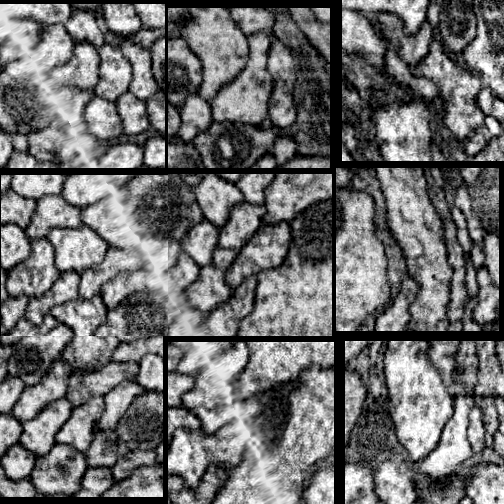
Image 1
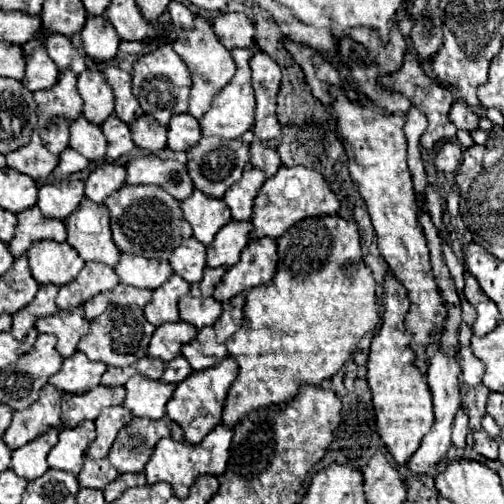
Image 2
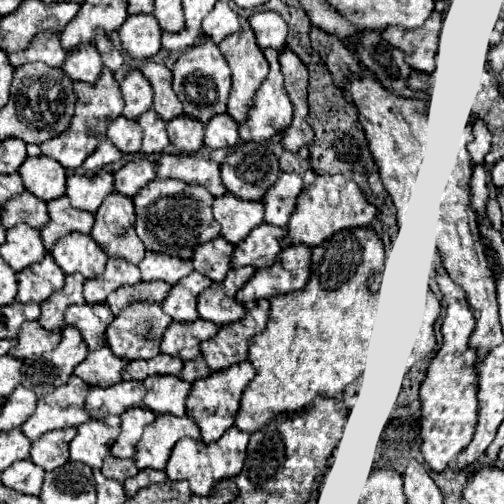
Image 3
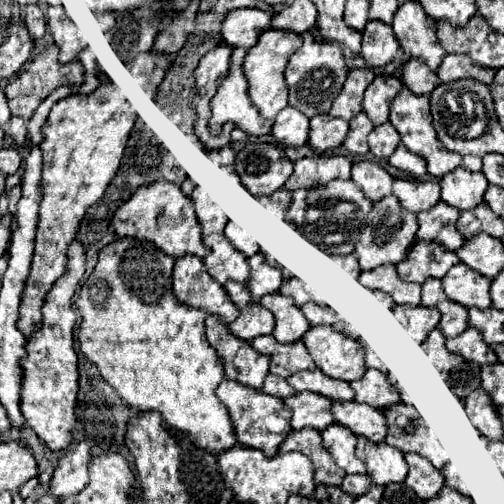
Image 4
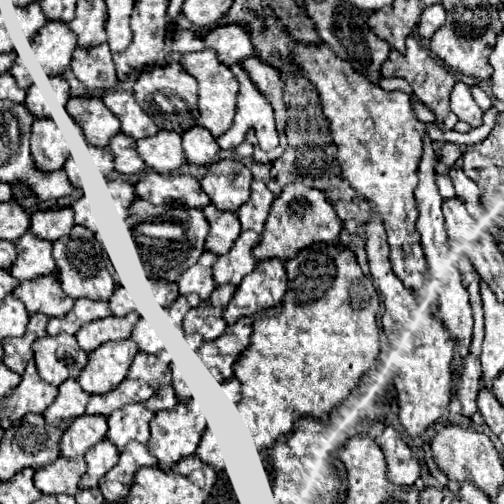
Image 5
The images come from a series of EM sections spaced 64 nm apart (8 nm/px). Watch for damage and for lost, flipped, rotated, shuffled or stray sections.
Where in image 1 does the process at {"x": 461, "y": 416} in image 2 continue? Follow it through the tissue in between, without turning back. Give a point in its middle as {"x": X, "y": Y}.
{"x": 476, "y": 430}

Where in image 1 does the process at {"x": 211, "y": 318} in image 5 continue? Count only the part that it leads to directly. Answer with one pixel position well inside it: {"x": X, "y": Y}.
{"x": 208, "y": 292}

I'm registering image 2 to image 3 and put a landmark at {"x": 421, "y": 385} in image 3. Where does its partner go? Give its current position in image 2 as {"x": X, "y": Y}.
{"x": 372, "y": 369}

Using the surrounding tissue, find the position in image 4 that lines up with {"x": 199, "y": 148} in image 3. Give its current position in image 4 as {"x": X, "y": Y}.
{"x": 314, "y": 142}

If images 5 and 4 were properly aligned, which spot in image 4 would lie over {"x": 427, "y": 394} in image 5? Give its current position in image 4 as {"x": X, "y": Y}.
{"x": 38, "y": 401}

